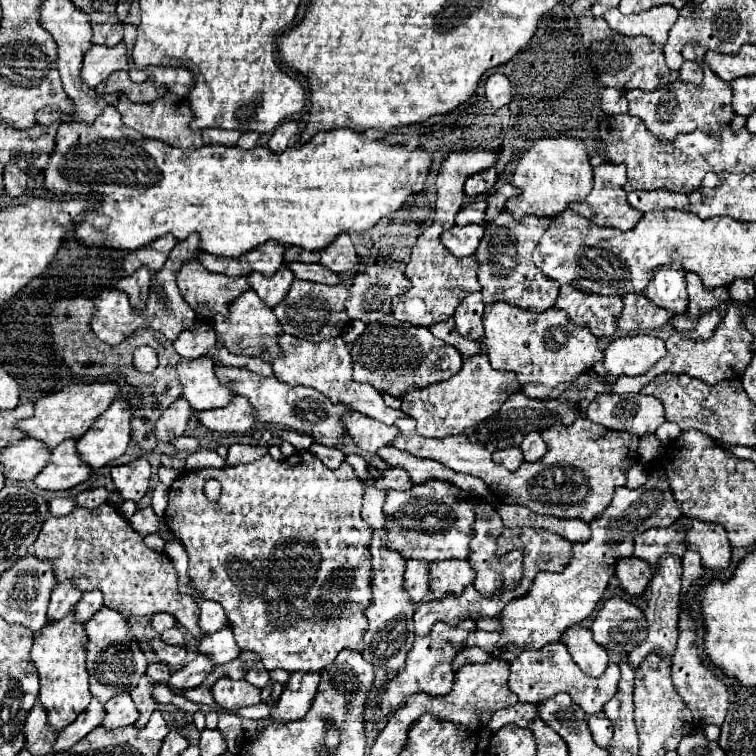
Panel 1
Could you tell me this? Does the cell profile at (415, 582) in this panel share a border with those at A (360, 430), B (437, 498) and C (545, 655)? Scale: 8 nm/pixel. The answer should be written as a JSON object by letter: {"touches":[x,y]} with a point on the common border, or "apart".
{"A":"apart","B":{"touches":[419,559]},"C":"apart"}

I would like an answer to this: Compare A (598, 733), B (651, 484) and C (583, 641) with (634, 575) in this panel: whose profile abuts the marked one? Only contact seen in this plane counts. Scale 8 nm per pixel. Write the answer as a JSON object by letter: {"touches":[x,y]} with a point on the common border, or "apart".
{"A":"apart","B":{"touches":[615,564]},"C":"apart"}

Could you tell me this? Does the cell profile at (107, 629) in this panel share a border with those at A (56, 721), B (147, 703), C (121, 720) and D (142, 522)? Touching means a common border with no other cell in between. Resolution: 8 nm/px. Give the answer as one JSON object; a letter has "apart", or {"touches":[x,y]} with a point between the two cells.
{"A":{"touches":[85,660]},"B":{"touches":[136,683]},"C":{"touches":[115,695]},"D":"apart"}

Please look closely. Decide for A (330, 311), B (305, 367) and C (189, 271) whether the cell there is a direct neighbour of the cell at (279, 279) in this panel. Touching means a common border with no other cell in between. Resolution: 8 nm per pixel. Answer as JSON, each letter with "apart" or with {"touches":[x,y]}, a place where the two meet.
{"A":{"touches":[285,294]},"B":"apart","C":{"touches":[248,282]}}

